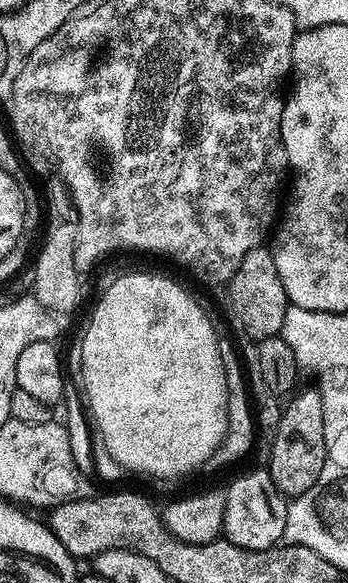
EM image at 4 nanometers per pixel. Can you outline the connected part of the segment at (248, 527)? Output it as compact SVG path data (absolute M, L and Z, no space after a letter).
M267 470L248 472L240 476L224 492L223 535L231 544L246 550L266 550L277 547L283 541L286 530L286 514L289 501L274 486L272 475Z

